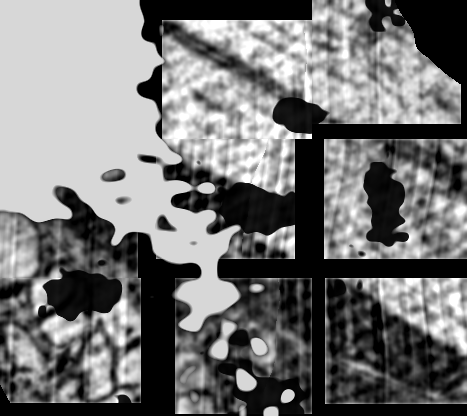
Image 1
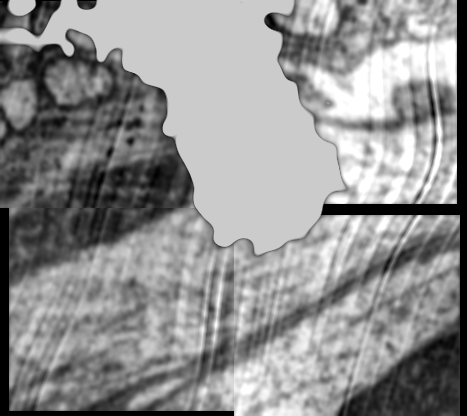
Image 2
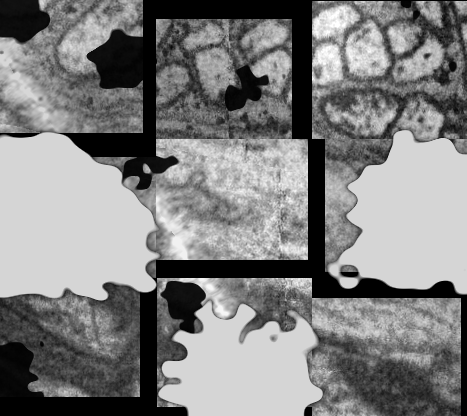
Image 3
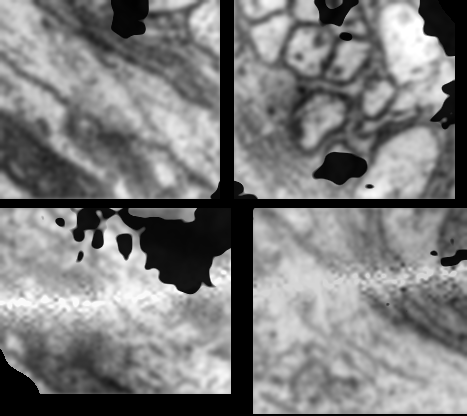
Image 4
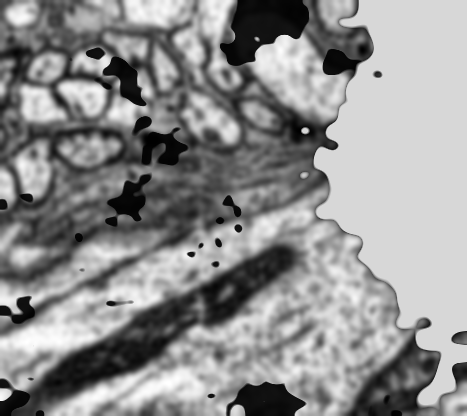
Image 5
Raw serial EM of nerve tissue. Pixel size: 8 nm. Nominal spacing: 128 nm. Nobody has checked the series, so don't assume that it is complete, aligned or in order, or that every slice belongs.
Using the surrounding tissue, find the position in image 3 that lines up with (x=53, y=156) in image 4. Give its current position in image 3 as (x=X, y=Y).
(x=364, y=356)

